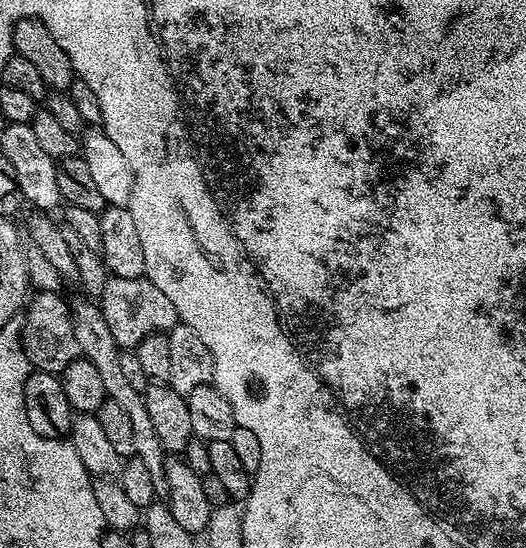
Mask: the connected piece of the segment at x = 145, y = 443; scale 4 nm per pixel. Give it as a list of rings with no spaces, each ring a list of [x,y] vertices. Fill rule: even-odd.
[[[83,299],[71,305],[74,336],[75,341],[78,342],[81,357],[94,363],[98,374],[101,375],[101,381],[106,387],[109,399],[118,402],[118,406],[121,406],[122,410],[129,415],[130,422],[133,423],[135,457],[144,462],[149,469],[149,473],[153,475],[153,485],[157,499],[167,499],[169,486],[164,475],[166,453],[161,444],[161,439],[158,438],[154,426],[151,425],[150,414],[146,411],[143,393],[134,390],[134,386],[130,385],[127,377],[123,376],[122,365],[119,362],[122,349],[114,340],[114,334],[111,334],[99,305],[89,299]]]

